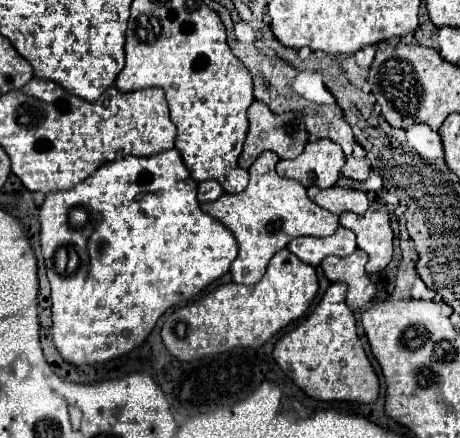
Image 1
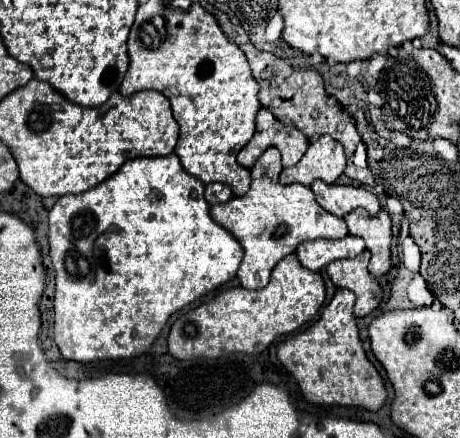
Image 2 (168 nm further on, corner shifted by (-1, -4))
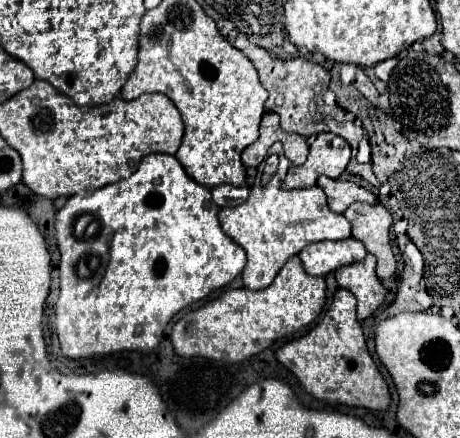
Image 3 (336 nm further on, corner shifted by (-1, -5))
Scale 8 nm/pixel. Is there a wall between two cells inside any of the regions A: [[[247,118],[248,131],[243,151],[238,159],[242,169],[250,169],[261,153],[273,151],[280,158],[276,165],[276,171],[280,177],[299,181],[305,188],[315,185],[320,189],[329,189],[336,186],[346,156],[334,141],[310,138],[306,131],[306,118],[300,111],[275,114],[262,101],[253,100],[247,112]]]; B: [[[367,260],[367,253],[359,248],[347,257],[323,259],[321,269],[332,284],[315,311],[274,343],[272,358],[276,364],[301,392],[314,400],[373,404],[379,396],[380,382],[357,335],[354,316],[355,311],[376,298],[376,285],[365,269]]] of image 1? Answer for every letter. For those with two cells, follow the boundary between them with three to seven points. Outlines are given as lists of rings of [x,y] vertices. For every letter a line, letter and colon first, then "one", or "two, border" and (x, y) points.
A: two, border (310, 138), (299, 154), (290, 159), (280, 160)
B: two, border (332, 282), (340, 281), (346, 286), (345, 302), (354, 311)

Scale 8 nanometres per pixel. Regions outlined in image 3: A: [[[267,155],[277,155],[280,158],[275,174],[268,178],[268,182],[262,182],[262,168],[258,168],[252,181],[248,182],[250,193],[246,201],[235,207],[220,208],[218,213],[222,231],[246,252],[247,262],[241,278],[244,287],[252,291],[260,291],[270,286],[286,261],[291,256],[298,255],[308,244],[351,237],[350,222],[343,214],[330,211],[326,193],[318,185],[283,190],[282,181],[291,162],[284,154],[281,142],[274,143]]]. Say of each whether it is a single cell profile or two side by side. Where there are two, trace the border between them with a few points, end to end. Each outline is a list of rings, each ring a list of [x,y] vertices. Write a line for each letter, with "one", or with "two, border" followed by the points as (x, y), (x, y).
A: one

